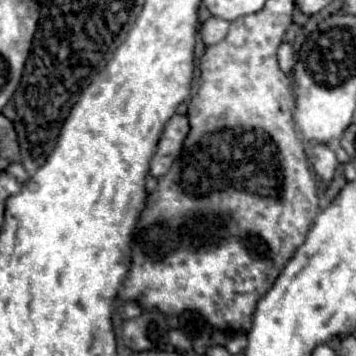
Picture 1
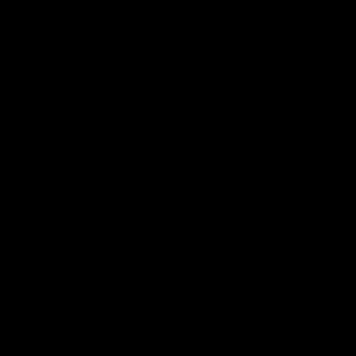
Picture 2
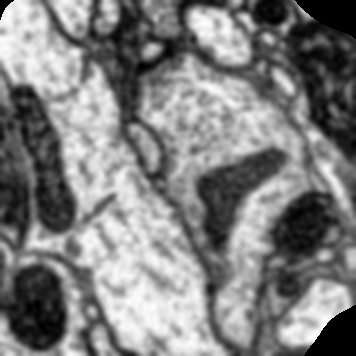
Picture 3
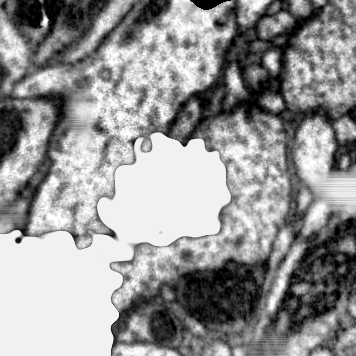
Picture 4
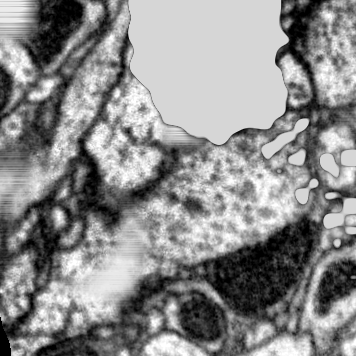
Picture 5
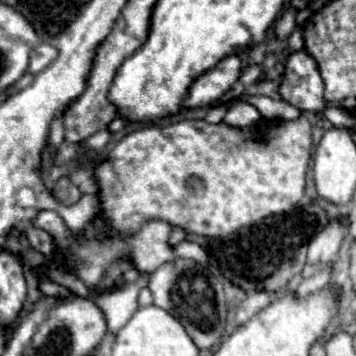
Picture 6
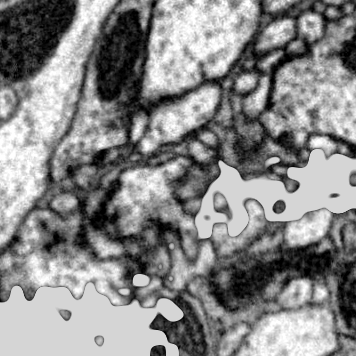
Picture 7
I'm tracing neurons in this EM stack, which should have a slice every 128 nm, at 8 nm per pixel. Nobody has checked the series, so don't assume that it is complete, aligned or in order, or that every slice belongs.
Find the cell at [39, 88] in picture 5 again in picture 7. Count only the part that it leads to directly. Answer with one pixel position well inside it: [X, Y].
[7, 101]

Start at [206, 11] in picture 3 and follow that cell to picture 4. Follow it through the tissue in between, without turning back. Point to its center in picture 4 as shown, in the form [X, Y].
[314, 148]

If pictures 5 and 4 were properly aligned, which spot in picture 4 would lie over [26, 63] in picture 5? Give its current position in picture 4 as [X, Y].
[6, 60]

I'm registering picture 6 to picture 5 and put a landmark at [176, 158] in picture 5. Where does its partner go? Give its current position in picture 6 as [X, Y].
[179, 139]

